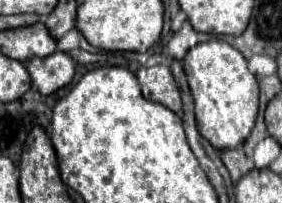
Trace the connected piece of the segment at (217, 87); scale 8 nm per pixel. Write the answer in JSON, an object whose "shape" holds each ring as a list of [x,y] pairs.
{"shape":[[[213,39],[189,49],[183,69],[195,101],[195,119],[201,137],[215,149],[235,149],[249,137],[259,111],[259,83],[247,69],[245,57],[229,43]]]}

